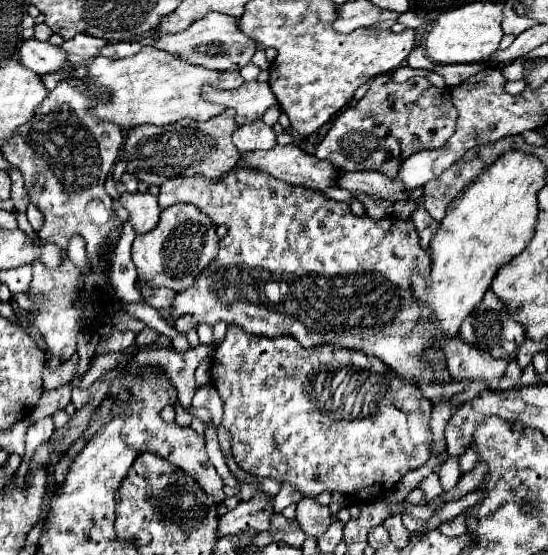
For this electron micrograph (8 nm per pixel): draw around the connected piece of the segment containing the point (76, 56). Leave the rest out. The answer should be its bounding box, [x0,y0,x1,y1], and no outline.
[60,35,106,67]

